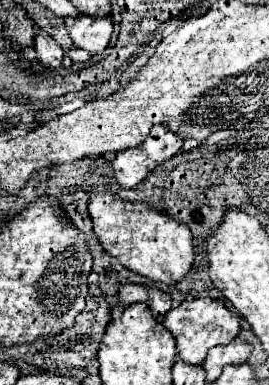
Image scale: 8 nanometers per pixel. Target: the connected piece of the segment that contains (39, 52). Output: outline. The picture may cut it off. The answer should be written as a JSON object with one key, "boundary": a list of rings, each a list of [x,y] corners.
{"boundary":[[[38,32],[34,36],[34,50],[38,60],[48,66],[50,70],[58,70],[62,64],[62,48],[44,32]]]}

